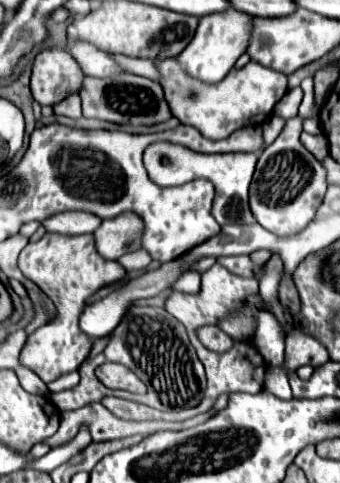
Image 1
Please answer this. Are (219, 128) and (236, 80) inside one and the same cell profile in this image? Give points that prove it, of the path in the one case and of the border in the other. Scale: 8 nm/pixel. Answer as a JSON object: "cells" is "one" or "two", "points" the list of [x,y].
{"cells":"one","points":[[223,106]]}

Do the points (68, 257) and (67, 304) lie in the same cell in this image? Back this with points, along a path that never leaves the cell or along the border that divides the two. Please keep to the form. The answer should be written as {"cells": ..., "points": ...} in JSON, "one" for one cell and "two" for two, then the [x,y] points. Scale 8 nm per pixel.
{"cells":"one","points":[[59,280]]}

